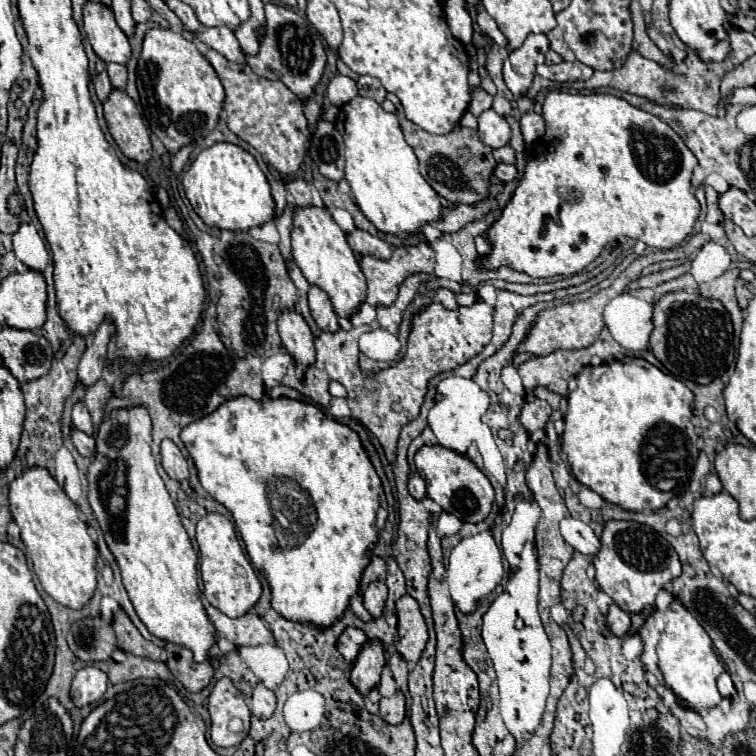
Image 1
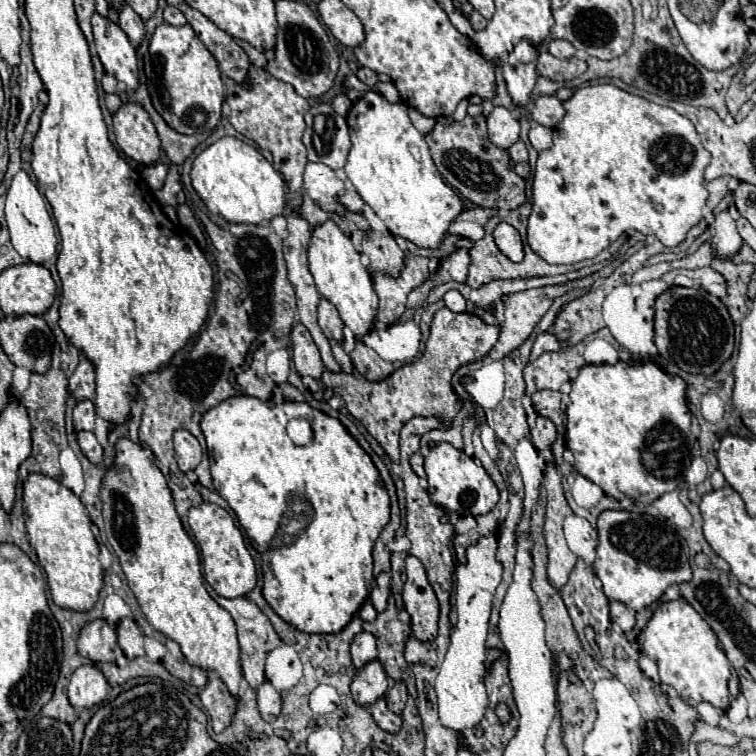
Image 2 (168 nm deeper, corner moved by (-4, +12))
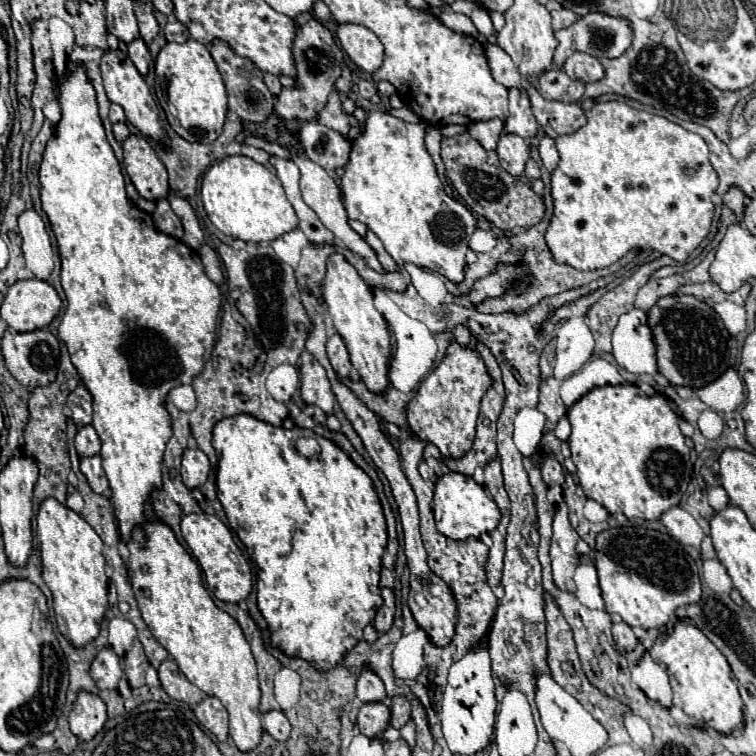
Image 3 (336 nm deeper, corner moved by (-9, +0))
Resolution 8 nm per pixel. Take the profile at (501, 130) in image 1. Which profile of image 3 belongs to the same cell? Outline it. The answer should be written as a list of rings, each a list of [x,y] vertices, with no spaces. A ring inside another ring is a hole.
[[[500,134],[498,138],[498,158],[502,168],[512,174],[512,176],[522,176],[524,172],[524,164],[530,158],[530,150],[528,144],[522,136],[514,136],[514,134]]]

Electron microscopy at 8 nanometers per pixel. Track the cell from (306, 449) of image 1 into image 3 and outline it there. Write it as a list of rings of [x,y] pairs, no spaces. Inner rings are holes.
[[[238,414],[238,416],[230,416],[226,420],[220,420],[212,432],[212,446],[214,446],[216,456],[218,456],[218,472],[216,472],[218,500],[222,502],[222,508],[228,516],[228,522],[234,528],[234,532],[238,534],[238,538],[242,540],[242,544],[246,544],[252,550],[252,558],[254,558],[256,570],[258,570],[258,582],[256,582],[258,608],[260,608],[262,616],[266,618],[268,628],[272,632],[272,644],[280,646],[288,656],[298,656],[298,658],[312,662],[320,670],[334,668],[344,658],[344,654],[348,650],[352,650],[362,640],[364,626],[374,620],[376,610],[382,606],[378,582],[380,582],[380,562],[382,562],[382,554],[386,550],[388,532],[386,532],[386,518],[382,512],[382,504],[380,504],[380,498],[374,490],[370,476],[360,466],[356,466],[352,462],[352,458],[344,450],[340,450],[332,440],[318,436],[312,430],[298,428],[298,426],[294,426],[290,430],[284,426],[272,426],[272,424],[266,424],[264,420],[250,416],[250,414]],[[300,436],[314,436],[318,440],[318,444],[322,446],[322,452],[318,458],[304,460],[296,452],[294,442]]]

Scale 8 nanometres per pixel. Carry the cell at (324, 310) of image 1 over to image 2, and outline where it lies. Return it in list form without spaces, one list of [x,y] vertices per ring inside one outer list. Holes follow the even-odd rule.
[[[321,298],[319,304],[319,326],[327,340],[343,340],[343,322],[337,314],[337,308],[333,308],[333,304],[329,304],[325,298]]]

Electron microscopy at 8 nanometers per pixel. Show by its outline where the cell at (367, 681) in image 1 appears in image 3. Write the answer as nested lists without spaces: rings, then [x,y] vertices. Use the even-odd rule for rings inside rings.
[[[384,702],[362,704],[358,710],[356,724],[360,732],[370,738],[382,738],[388,722],[390,722],[390,708]]]

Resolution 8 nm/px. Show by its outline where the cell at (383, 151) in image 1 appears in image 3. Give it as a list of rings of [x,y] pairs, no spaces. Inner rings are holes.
[[[368,110],[364,134],[352,142],[350,162],[342,174],[346,210],[352,220],[360,220],[382,240],[398,264],[412,262],[452,282],[462,282],[464,256],[468,238],[476,230],[476,218],[460,200],[444,192],[444,184],[424,146],[424,132],[426,122],[410,124],[386,112]]]

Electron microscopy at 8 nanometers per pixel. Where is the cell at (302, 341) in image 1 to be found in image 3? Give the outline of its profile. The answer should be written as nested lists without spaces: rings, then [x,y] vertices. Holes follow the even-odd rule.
[[[302,352],[300,354],[300,392],[302,392],[302,400],[306,404],[316,404],[320,406],[326,414],[332,414],[334,410],[334,392],[330,388],[330,382],[326,378],[326,370],[322,368],[322,364],[310,356],[310,352]]]

